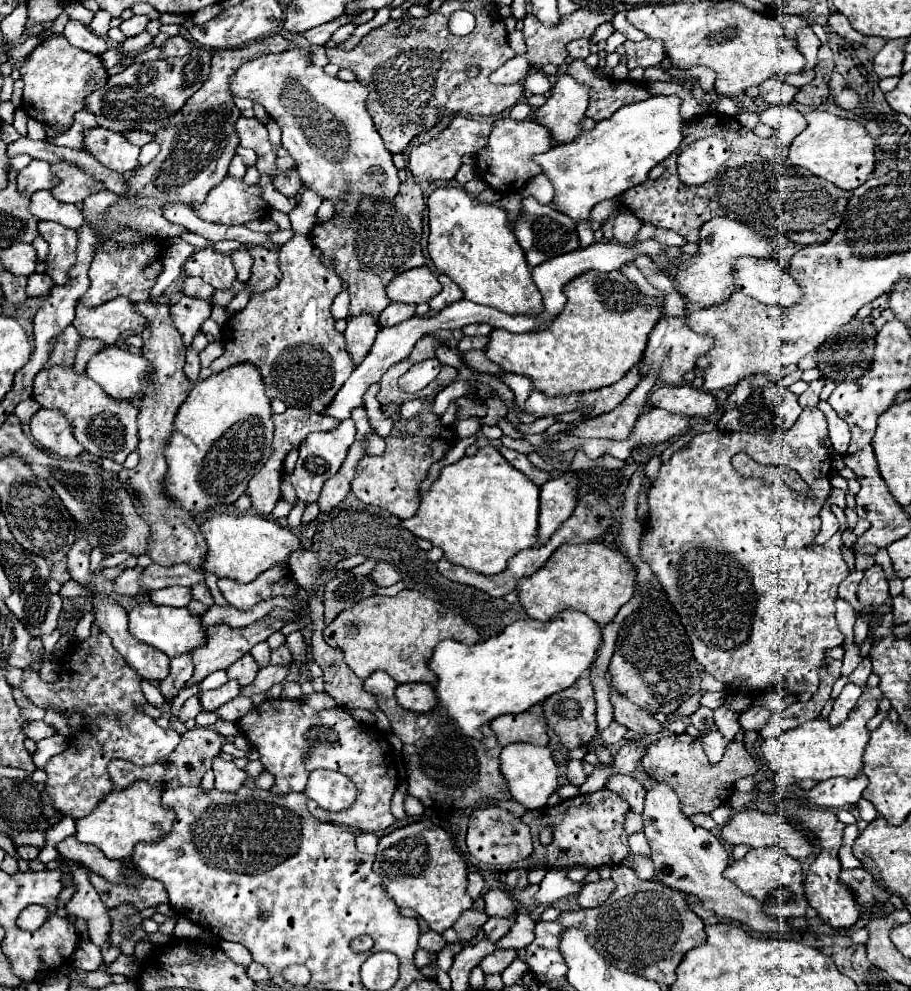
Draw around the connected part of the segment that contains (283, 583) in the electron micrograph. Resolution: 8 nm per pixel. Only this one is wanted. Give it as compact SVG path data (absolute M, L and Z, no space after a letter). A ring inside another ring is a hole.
M281 564L265 570L249 584L239 584L231 578L219 578L217 586L219 586L221 594L225 596L225 600L241 612L251 610L255 604L259 604L267 598L297 596L297 582L293 580L291 570Z

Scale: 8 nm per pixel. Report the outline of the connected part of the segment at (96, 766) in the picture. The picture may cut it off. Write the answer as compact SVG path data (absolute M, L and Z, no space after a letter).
M105 634L73 644L63 656L59 678L53 684L43 682L31 668L25 668L25 672L21 684L25 696L35 706L47 708L51 704L59 708L71 726L69 748L45 764L45 792L53 798L53 806L59 812L81 818L101 802L111 790L107 772L109 760L121 758L137 766L147 766L173 752L179 744L181 736L173 728L159 728L153 718L135 708L137 702L145 702L139 686L141 676L131 672L131 666Z

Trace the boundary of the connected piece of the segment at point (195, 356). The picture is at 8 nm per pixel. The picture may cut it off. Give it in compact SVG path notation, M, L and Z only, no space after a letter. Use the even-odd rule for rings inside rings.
M187 346L187 358L185 358L185 368L183 370L185 370L189 380L193 380L193 382L197 380L201 366L199 366L199 352L193 346Z

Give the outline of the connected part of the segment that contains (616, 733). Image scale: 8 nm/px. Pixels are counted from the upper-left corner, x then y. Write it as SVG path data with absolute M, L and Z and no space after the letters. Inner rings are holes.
M611 722L611 726L601 734L601 738L603 738L603 742L605 742L607 746L621 742L625 736L627 736L627 728L621 726L621 724L617 724L617 722Z

